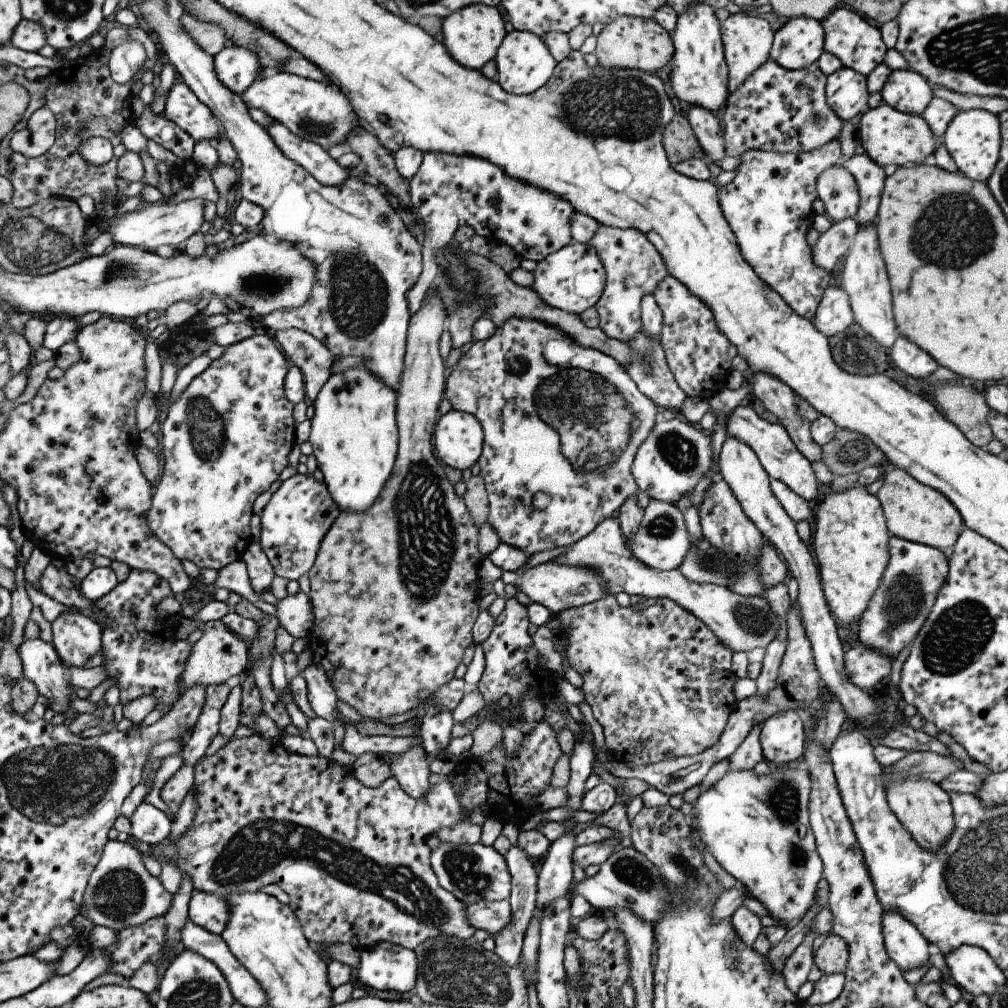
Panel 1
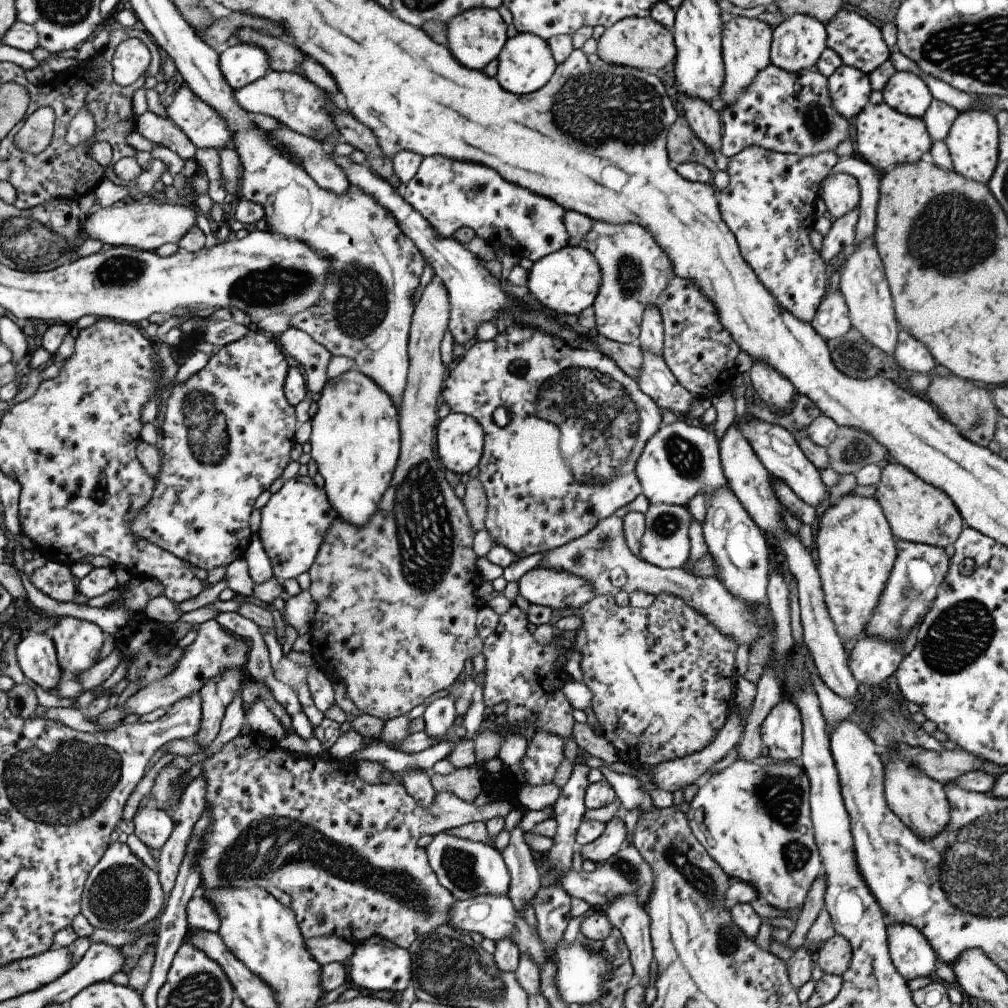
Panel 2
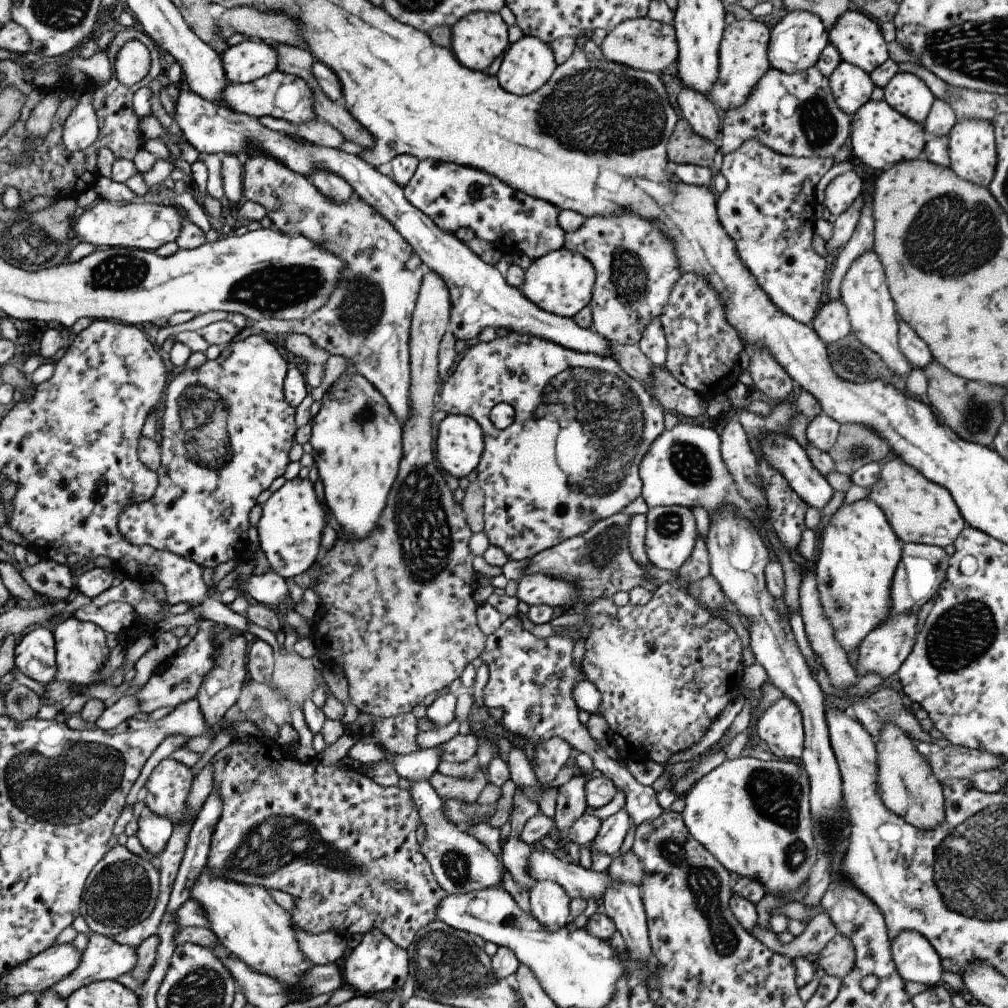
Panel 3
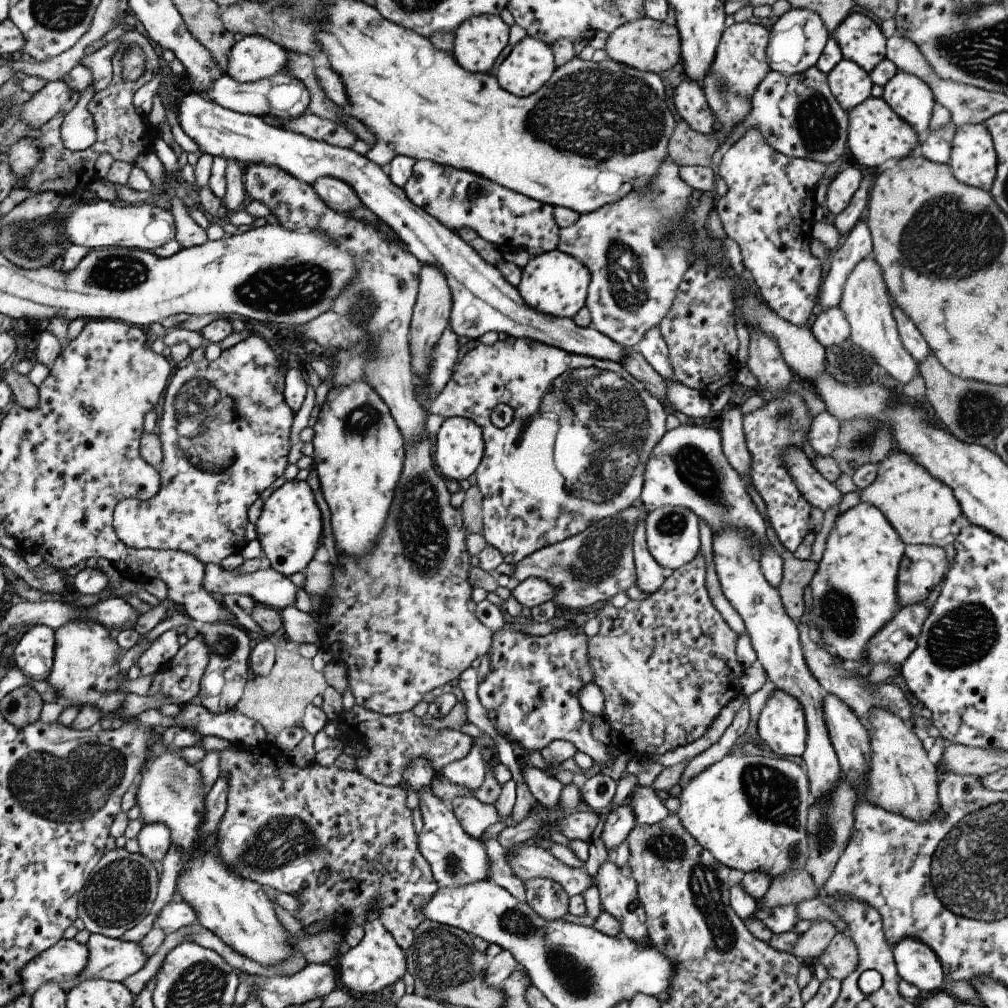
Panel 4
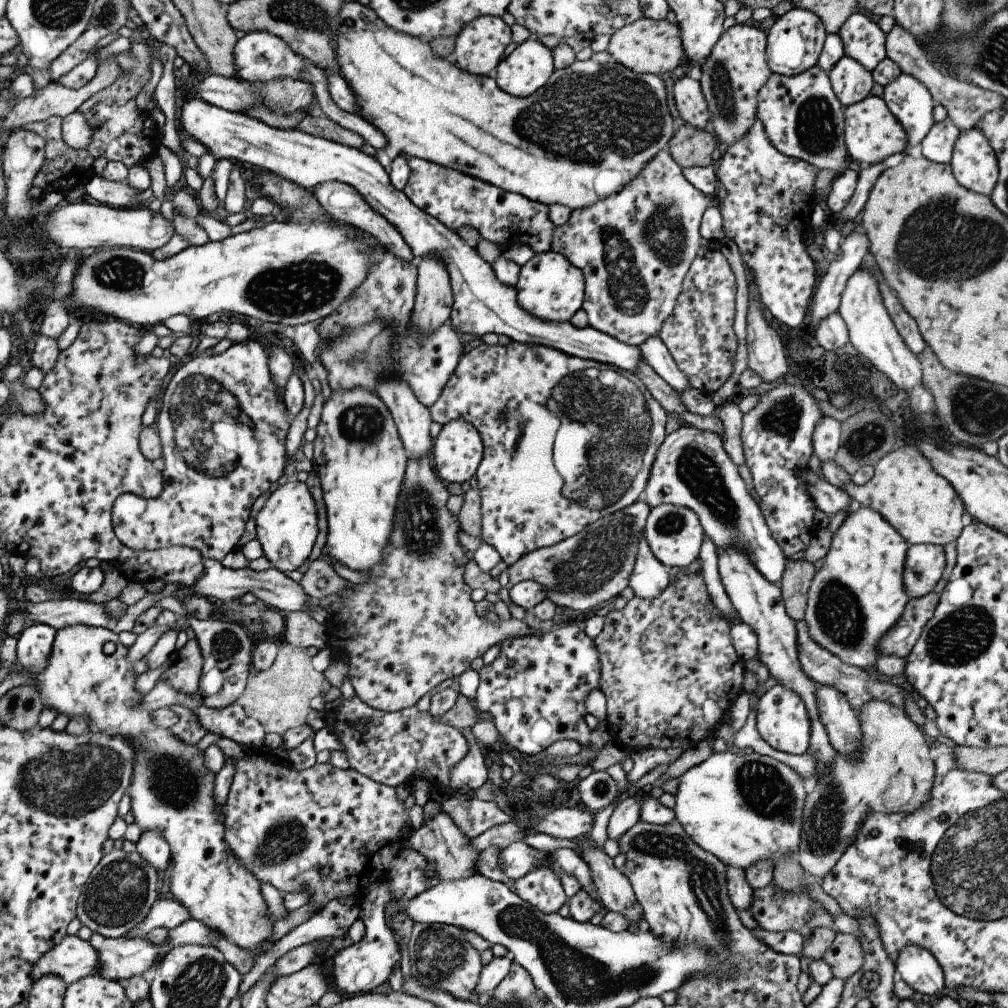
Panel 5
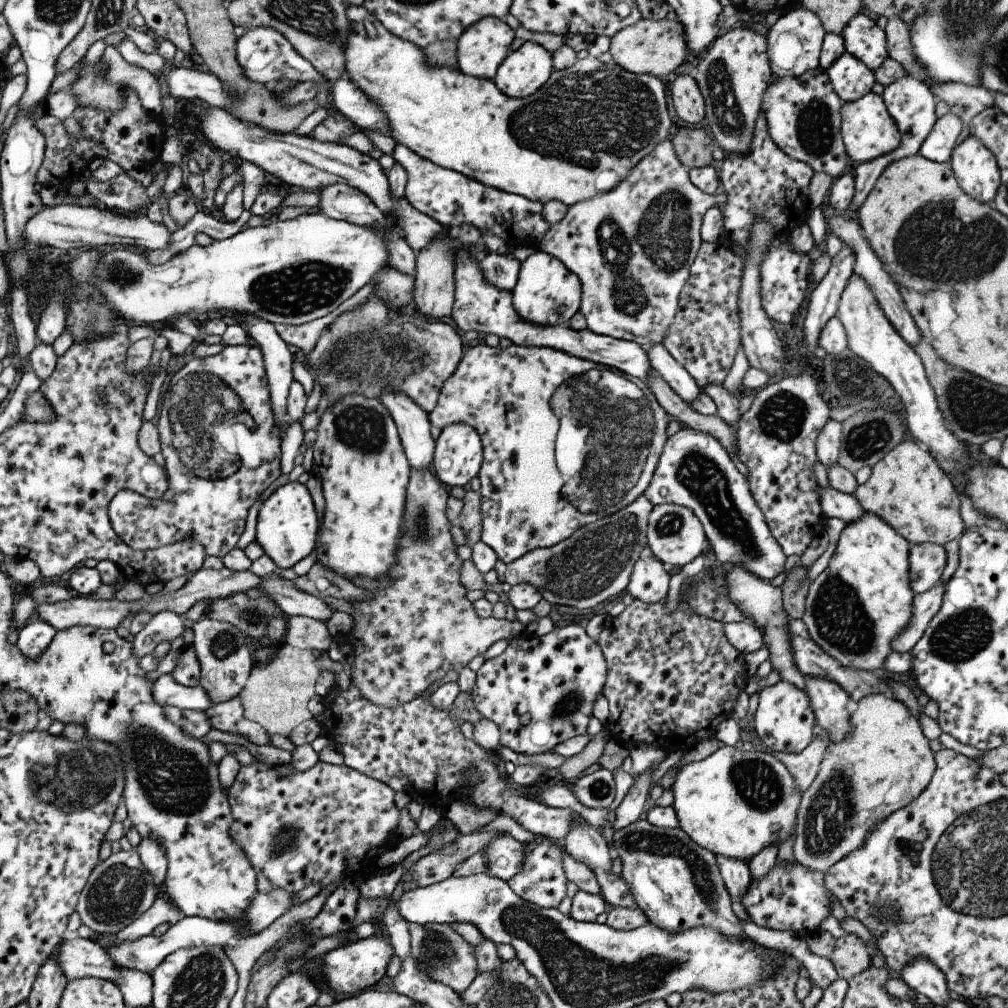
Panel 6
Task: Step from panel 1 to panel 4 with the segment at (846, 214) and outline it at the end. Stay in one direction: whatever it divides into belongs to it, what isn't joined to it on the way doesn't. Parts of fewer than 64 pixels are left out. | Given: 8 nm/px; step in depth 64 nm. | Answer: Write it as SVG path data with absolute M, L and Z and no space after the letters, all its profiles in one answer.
M845 165L839 173L831 179L828 193L826 194L825 208L828 213L838 215L850 204L852 196L860 188L862 174L855 167Z

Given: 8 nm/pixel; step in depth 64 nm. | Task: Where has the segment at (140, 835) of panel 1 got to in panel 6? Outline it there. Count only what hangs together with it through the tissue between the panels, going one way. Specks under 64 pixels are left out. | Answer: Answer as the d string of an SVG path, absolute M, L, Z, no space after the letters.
M144 837L137 844L136 850L140 862L146 867L147 872L152 874L155 885L162 890L168 866L165 846L152 837Z

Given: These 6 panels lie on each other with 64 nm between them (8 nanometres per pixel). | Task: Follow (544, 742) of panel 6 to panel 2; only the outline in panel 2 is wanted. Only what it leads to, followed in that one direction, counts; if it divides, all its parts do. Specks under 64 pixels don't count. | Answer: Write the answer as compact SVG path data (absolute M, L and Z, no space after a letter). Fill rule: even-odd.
M515 604L499 617L496 630L483 640L485 671L482 690L485 706L489 709L500 702L508 702L505 714L509 723L525 722L528 725L533 722L537 725L536 730L544 729L562 738L573 738L574 708L563 693L564 683L572 678L564 669L554 668L556 655L561 654L568 660L571 647L564 648L557 641L546 646L538 644L528 631L527 613ZM602 768L600 771L615 790L623 812L633 808L640 808L641 812L651 811L655 807L649 793L640 790L639 780L636 777L620 775L608 768Z

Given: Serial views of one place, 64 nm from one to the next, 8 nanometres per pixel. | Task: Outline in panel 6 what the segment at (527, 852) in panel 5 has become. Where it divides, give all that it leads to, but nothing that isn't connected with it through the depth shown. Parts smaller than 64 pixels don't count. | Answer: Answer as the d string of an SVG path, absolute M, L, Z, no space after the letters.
M499 834L482 851L487 854L489 874L509 881L523 870L527 846L509 834Z

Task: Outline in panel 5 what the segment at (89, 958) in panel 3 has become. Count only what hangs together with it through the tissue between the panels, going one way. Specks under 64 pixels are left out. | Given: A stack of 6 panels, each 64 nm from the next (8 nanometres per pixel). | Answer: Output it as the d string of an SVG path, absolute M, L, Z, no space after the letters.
M184 920L180 926L176 926L174 930L168 930L168 936L160 942L160 944L152 944L148 942L146 938L136 937L129 939L128 937L111 938L104 937L103 935L93 933L89 938L90 944L94 946L94 950L98 952L98 962L100 962L100 974L103 978L112 981L123 982L130 976L142 975L145 971L156 963L160 962L159 959L160 950L163 946L170 947L170 950L174 948L180 948L180 946L186 946L186 944L196 944L200 946L213 945L216 940L220 940L220 932L212 930L208 924L199 922L198 920Z

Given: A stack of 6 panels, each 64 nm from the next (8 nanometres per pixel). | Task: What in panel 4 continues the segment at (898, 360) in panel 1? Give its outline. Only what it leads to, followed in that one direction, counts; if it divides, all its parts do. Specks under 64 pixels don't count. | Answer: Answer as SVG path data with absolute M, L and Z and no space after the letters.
M892 302L892 314L894 320L896 320L896 326L900 334L900 339L904 350L920 363L930 352L926 340L921 336L921 333L918 331L916 324L902 312L902 308Z

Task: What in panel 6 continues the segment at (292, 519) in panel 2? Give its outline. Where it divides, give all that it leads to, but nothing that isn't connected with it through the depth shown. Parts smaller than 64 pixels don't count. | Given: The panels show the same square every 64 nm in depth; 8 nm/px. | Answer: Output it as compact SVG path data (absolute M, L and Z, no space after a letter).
M290 481L278 487L259 509L255 540L276 564L278 571L292 568L314 551L318 533L319 522L314 502L306 485L299 481Z

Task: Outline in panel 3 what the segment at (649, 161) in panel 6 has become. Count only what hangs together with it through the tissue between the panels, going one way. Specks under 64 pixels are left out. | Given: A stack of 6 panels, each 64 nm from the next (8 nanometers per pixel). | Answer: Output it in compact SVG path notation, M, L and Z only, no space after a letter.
M625 211L615 217L588 217L576 232L565 233L564 247L583 254L595 268L596 280L589 304L593 312L592 329L614 344L638 345L648 321L659 317L674 283L682 276L673 243L649 220Z

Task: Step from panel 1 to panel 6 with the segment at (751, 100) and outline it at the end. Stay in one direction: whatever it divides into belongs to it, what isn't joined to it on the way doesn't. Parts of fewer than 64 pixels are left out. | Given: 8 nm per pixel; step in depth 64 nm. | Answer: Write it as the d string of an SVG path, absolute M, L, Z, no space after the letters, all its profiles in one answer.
M818 66L797 77L778 77L771 81L763 92L761 110L767 120L767 129L778 148L790 158L809 164L814 172L826 172L834 179L844 174L849 154L846 152L841 133L841 108L844 102L836 94L830 82L827 70Z

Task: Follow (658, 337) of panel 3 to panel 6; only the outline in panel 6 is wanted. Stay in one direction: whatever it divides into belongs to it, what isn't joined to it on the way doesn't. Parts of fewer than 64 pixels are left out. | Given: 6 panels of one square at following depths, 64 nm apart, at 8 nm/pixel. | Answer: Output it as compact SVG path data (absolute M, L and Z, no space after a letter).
M653 344L646 350L651 368L654 369L682 400L691 406L701 391L686 369L668 352L662 344Z

